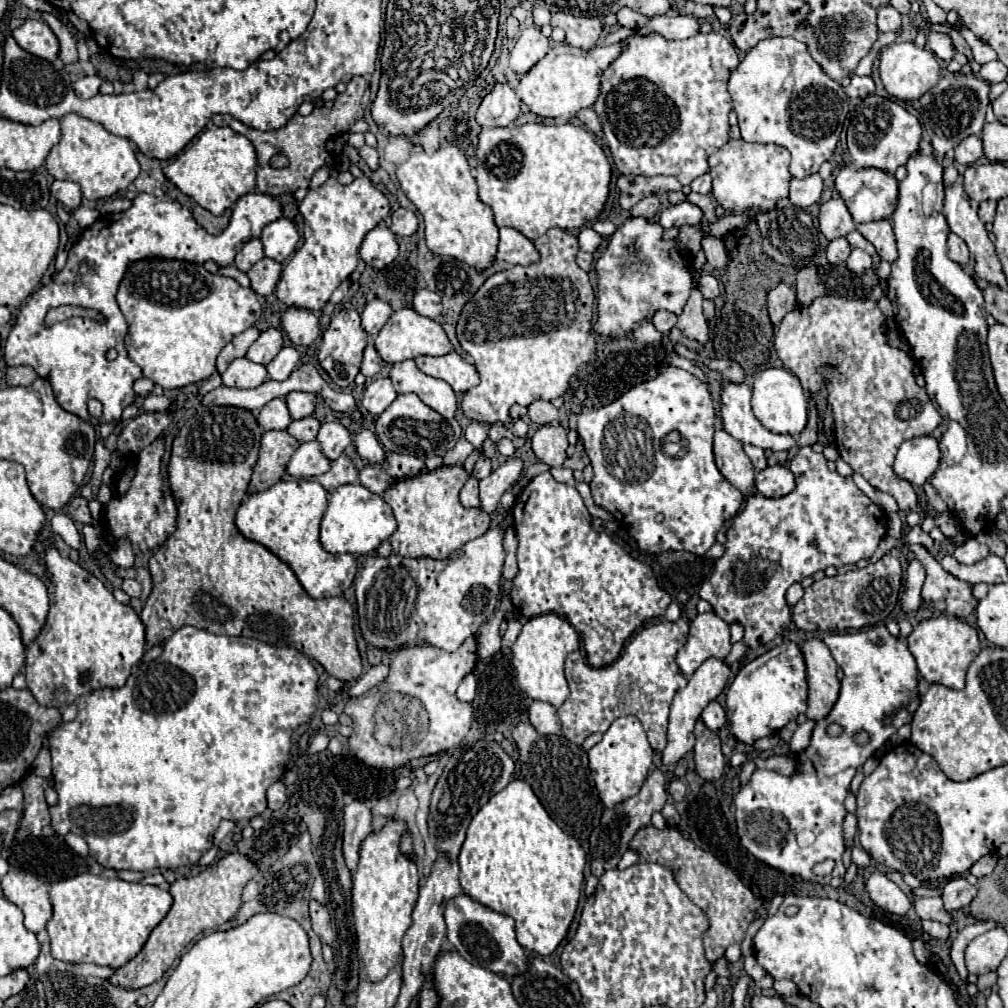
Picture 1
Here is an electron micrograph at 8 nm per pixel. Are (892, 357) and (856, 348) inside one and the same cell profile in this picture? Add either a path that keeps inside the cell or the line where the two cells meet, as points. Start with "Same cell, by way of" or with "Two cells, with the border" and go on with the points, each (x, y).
Same cell, by way of (885, 351)

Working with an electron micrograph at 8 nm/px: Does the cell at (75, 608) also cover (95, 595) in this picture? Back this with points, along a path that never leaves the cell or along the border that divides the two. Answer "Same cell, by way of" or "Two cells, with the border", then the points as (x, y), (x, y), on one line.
Same cell, by way of (76, 605)

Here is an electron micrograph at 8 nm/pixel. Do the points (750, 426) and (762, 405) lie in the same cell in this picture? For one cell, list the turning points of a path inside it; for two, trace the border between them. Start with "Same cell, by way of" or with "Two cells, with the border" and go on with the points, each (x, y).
Two cells, with the border (750, 384), (752, 387), (751, 406), (757, 420), (767, 430), (775, 434), (794, 436), (796, 439)

